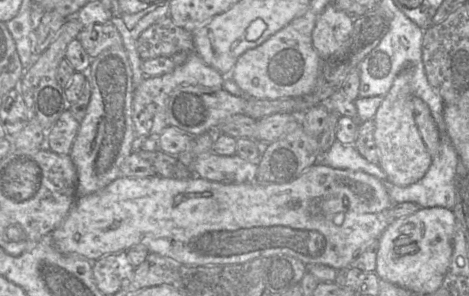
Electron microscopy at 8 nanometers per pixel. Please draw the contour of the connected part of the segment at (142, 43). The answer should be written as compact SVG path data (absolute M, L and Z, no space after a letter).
M165 16L143 31L137 40L137 50L142 60L157 57L171 58L175 53L194 51L193 34L175 25Z

